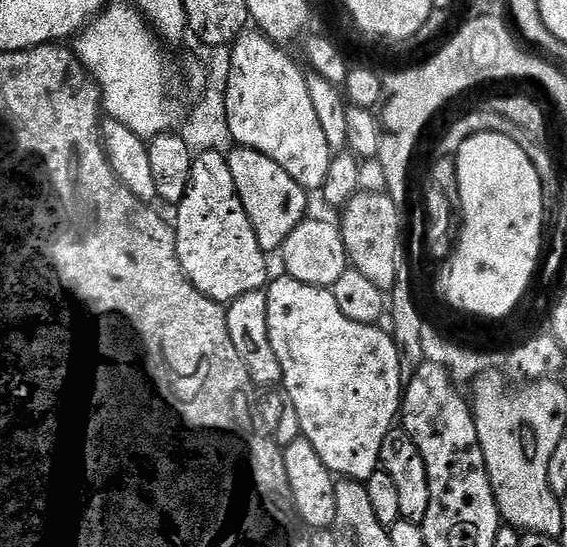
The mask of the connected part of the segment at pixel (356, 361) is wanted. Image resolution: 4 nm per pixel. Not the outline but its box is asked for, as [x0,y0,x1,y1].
[265,274,404,482]

